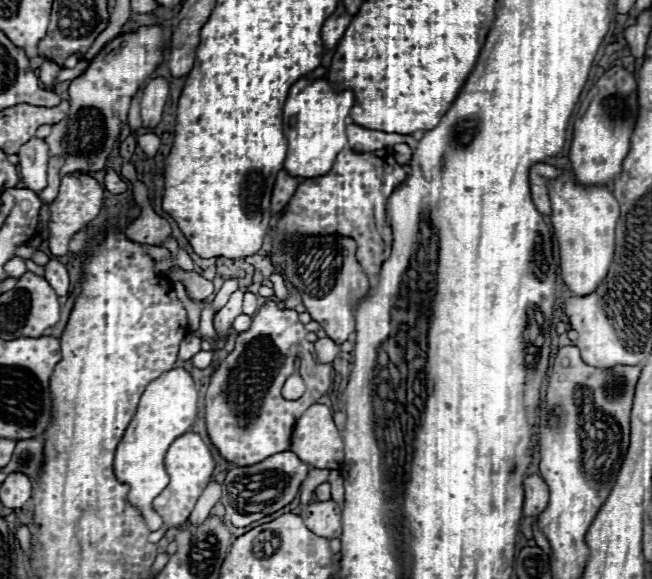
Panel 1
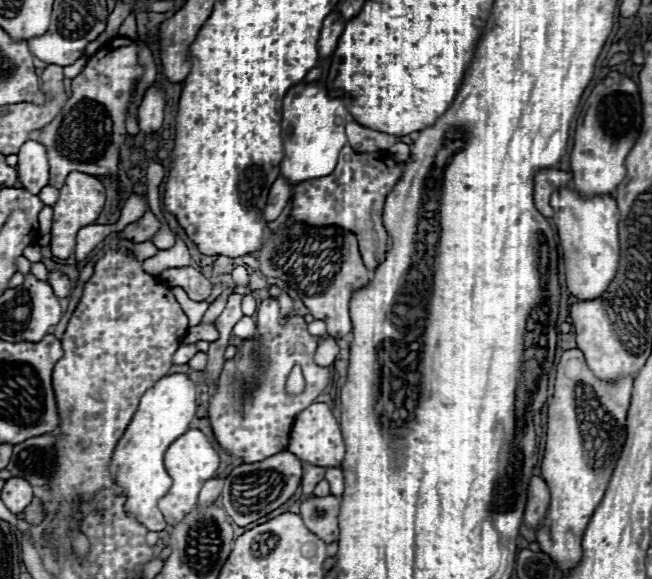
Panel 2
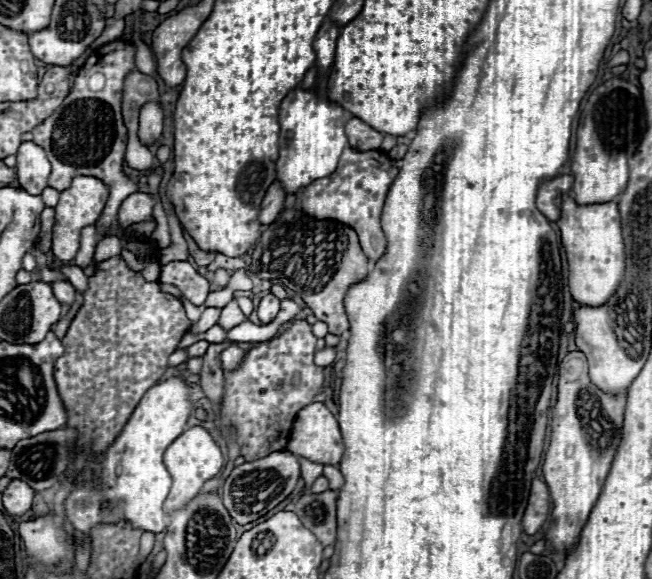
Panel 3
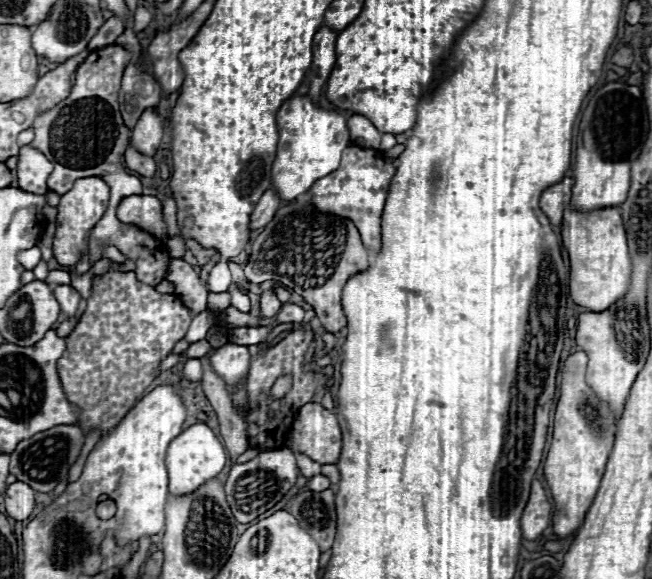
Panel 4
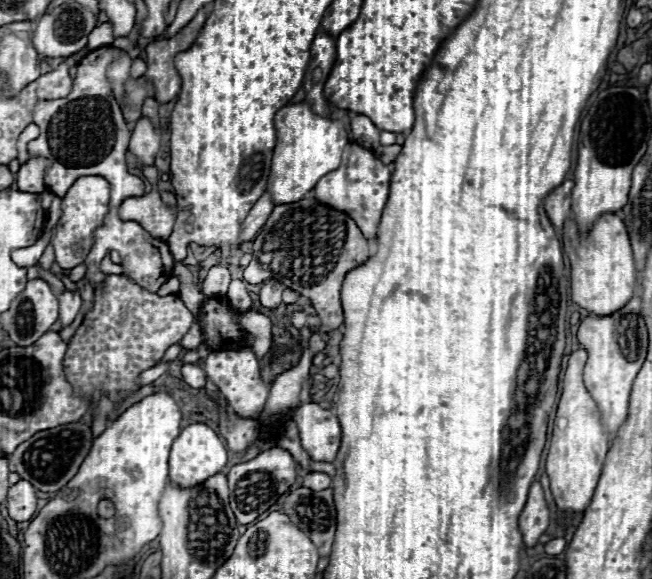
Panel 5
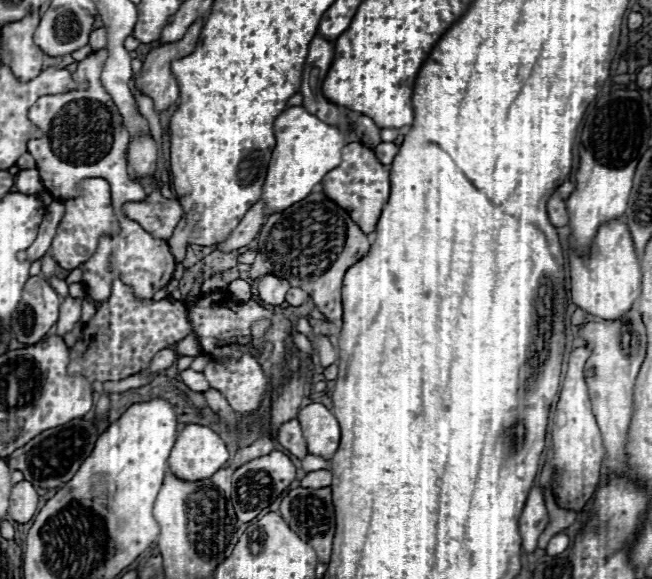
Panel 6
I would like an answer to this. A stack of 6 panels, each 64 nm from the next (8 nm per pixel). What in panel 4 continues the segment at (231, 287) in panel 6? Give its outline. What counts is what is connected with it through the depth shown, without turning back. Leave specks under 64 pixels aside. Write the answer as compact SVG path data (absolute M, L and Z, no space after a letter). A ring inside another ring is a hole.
M232 288L232 306L238 308L240 312L250 312L250 298L246 296L244 290Z

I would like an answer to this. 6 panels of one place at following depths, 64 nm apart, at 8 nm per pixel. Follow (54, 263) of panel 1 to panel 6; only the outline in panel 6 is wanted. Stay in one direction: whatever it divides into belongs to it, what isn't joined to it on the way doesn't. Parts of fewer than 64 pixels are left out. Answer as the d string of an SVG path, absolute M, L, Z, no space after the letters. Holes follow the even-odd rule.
M72 296L64 298L64 302L60 304L60 318L56 324L58 336L64 336L66 332L70 332L74 328L74 324L80 318L80 310L82 310L82 298L72 298Z

